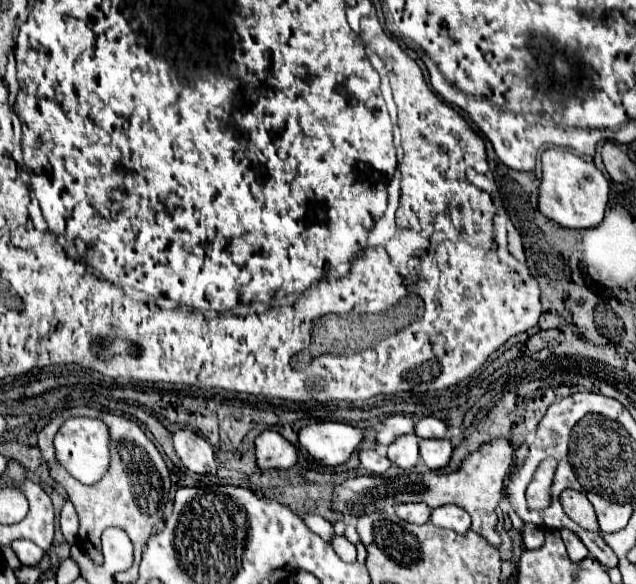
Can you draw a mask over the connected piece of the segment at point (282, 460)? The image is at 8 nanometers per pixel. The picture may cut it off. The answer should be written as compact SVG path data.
M274 430L262 432L254 444L260 470L288 470L298 460L298 450Z

